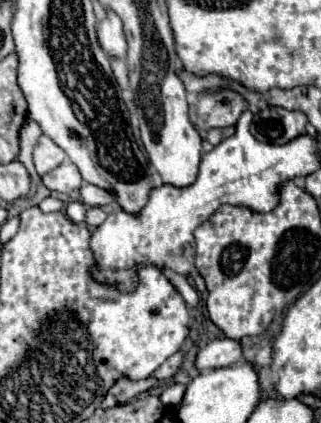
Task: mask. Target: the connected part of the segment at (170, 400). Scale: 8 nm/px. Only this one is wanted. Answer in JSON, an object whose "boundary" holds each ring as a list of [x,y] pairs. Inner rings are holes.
{"boundary":[[[173,384],[168,386],[160,395],[160,399],[164,406],[175,406],[179,404],[185,393],[186,386]]]}

